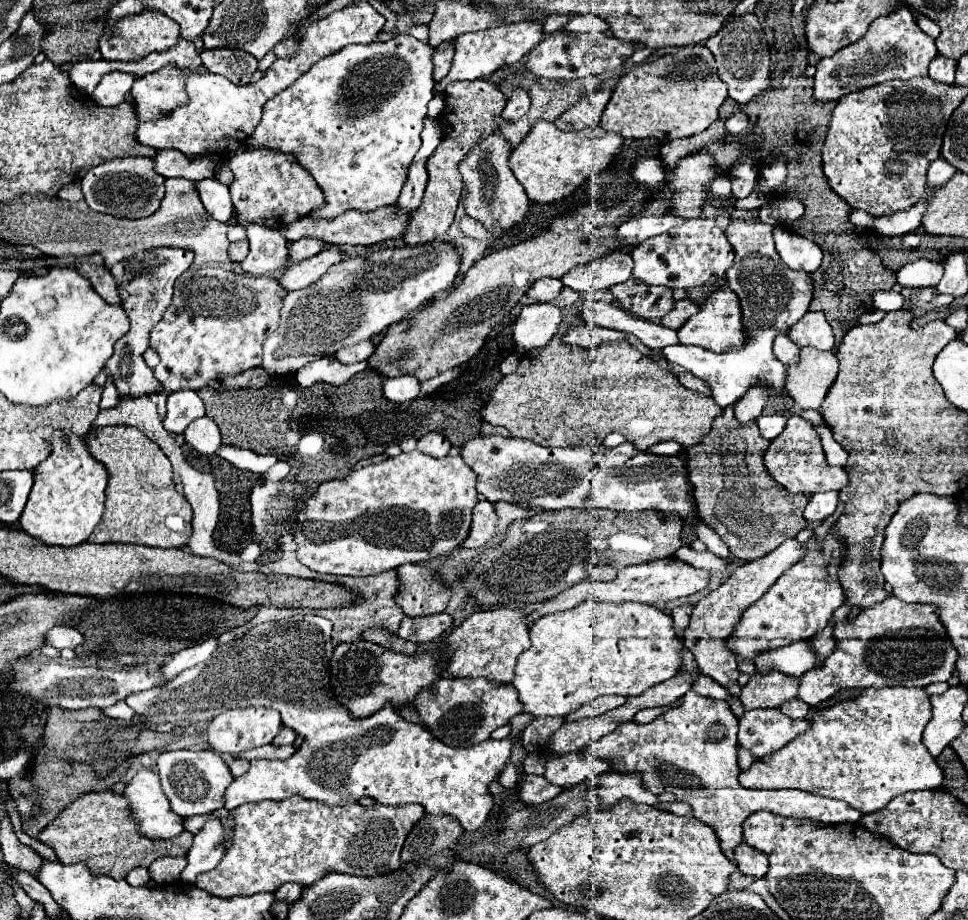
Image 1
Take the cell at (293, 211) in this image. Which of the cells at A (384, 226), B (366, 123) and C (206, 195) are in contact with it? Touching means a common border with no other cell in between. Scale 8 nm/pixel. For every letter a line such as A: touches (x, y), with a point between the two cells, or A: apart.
A: touches (293, 221)
B: touches (301, 166)
C: touches (231, 202)

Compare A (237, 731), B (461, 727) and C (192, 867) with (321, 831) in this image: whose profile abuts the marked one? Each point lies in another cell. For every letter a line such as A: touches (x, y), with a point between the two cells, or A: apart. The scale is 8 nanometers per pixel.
A: apart
B: apart
C: touches (215, 867)

